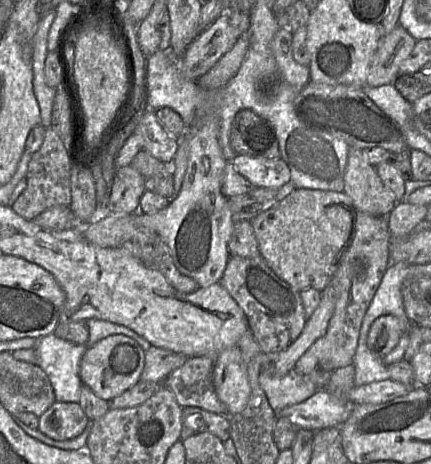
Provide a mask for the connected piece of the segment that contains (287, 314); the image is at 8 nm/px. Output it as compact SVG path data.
M230 256L220 283L244 311L249 328L263 353L286 349L302 333L307 317L300 292L278 277L261 256Z

